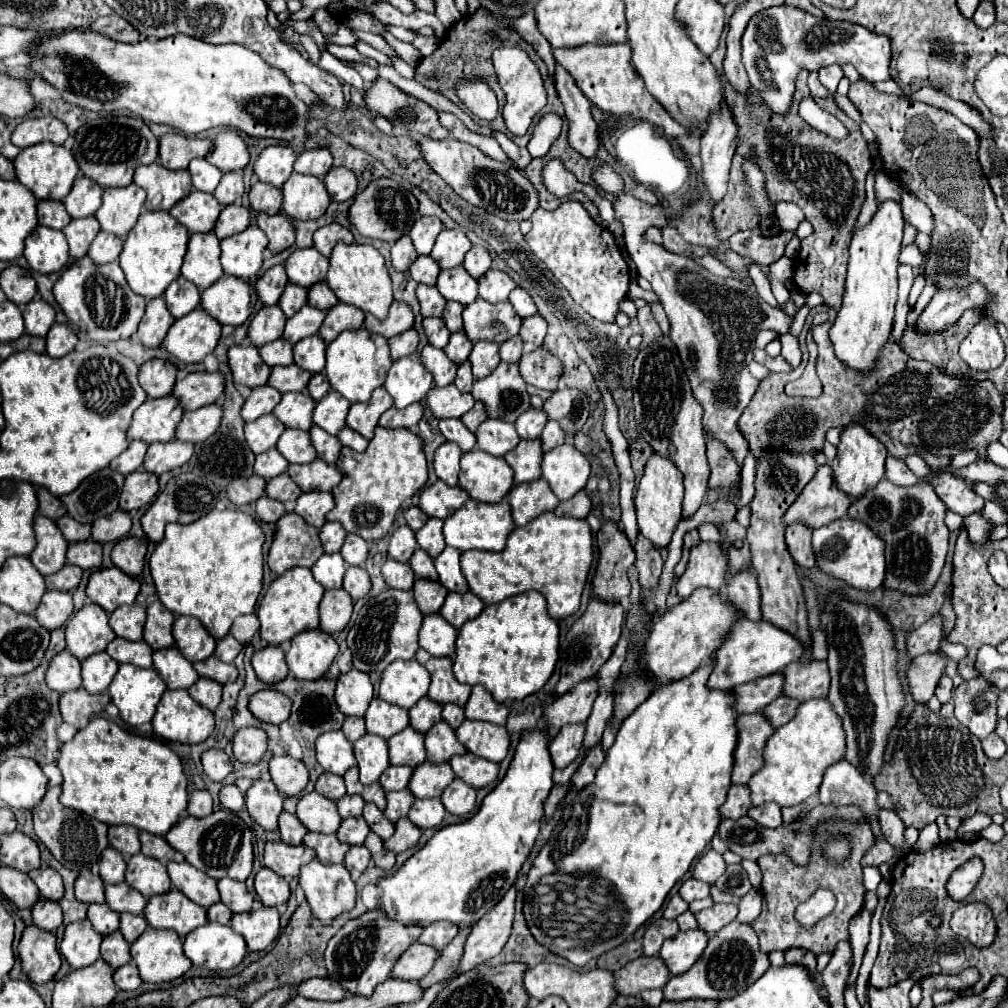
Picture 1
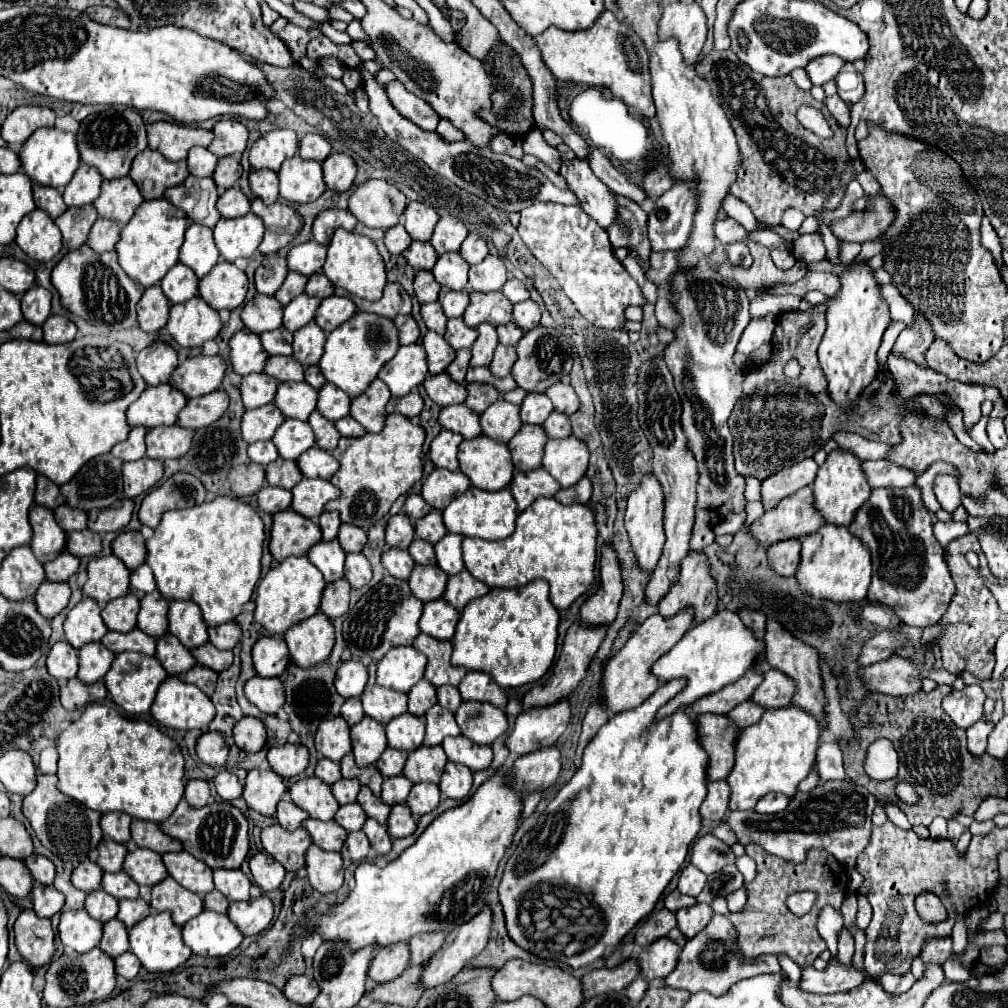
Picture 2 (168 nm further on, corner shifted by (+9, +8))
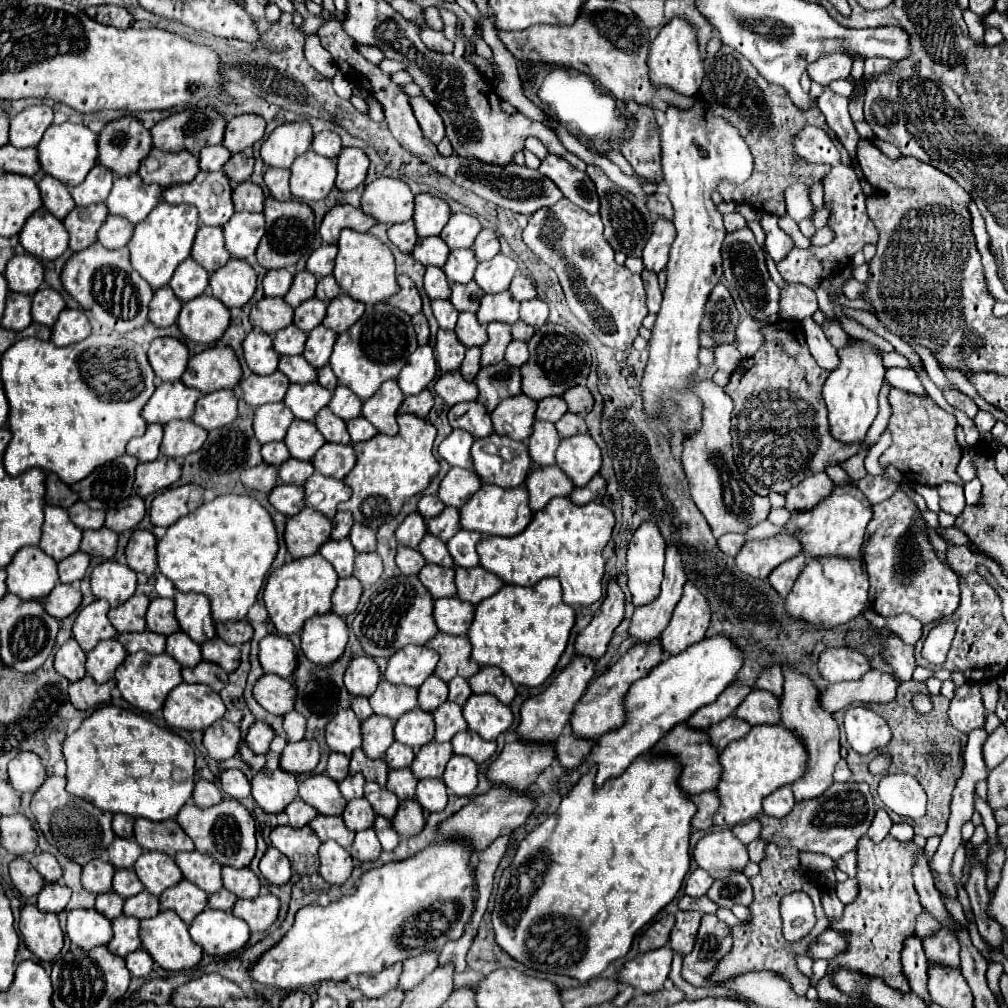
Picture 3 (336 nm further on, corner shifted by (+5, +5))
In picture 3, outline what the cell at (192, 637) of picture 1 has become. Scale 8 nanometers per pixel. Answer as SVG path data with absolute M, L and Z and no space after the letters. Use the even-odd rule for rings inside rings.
M176 592L174 602L176 602L176 618L180 622L180 628L196 644L204 644L206 640L212 640L216 636L210 600L204 594Z

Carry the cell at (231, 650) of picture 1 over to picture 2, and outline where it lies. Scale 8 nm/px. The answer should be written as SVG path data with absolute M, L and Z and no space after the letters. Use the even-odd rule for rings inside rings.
M228 621L228 623L222 623L218 627L210 627L208 629L208 635L210 635L210 643L218 649L234 649L234 645L240 641L240 627L238 623L234 621Z

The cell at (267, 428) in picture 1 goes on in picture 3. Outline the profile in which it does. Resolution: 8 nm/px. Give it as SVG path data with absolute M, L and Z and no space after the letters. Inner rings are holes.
M284 402L278 404L264 404L256 408L254 414L254 434L260 444L284 440L288 426L292 424L294 414L290 408L286 408Z

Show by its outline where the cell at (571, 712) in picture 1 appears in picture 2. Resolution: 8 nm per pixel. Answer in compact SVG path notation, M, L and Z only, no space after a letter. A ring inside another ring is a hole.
M562 699L554 705L534 707L518 715L512 735L506 745L512 753L526 755L538 747L548 747L558 741L570 723L570 701Z

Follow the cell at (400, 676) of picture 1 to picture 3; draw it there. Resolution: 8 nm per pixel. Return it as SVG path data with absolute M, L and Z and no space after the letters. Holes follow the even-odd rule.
M406 646L388 660L384 678L392 684L418 688L430 674L434 674L438 658L440 656L426 646Z

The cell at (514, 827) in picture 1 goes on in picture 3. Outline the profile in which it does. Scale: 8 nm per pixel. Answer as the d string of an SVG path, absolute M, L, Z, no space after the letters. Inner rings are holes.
M444 840L430 844L408 860L368 870L354 894L324 908L318 904L300 908L294 926L248 970L250 978L290 994L294 988L320 982L344 982L358 974L378 974L396 962L458 940L474 912L476 882L470 856L470 844Z

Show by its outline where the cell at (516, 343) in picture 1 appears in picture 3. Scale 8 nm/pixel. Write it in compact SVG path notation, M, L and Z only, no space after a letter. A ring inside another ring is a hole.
M518 320L518 322L512 324L512 336L514 336L514 340L526 342L526 340L532 338L532 334L534 334L534 328L530 328L528 324L524 324L522 320Z

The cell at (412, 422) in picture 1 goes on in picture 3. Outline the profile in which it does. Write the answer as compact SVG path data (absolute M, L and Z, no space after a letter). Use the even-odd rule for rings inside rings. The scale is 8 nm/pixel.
M424 390L416 396L406 396L406 400L400 406L400 412L410 412L420 418L426 418L432 406L434 406L434 396L430 394L430 390Z

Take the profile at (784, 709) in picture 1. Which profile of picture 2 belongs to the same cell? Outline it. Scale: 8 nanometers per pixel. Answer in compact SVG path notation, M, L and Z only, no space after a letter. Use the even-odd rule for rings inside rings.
M750 699L750 701L744 701L742 705L734 707L728 715L730 715L730 719L732 719L738 727L744 729L744 727L754 725L754 723L764 715L764 711L766 711L764 705L758 705L758 703L754 703L754 701Z

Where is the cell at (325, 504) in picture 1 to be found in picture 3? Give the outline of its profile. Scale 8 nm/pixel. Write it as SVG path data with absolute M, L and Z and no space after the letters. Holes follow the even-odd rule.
M314 472L304 484L304 502L306 507L322 512L324 516L334 518L336 506L352 496L350 488L342 480L334 480Z

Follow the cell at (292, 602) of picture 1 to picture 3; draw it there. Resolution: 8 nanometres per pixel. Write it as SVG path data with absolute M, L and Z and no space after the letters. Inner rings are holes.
M320 554L298 558L298 560L292 560L290 564L276 568L268 576L268 582L264 588L264 604L276 630L284 636L296 634L302 630L308 618L330 612L332 610L330 598L336 588L336 582L338 582L338 574L334 572L334 566L328 560L324 560Z

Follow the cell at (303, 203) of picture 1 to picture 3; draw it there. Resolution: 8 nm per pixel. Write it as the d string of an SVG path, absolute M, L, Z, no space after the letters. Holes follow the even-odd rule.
M312 150L298 156L290 170L292 170L290 190L292 196L298 200L310 202L326 198L328 192L334 188L336 162Z

